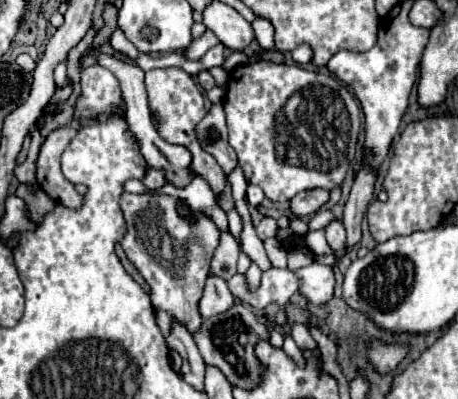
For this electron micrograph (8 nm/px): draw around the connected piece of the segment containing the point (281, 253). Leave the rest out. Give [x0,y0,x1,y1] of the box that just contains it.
[265,238,287,267]

